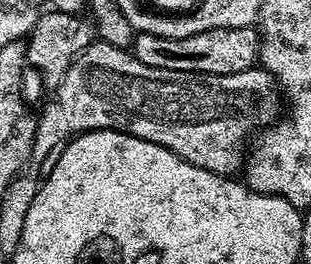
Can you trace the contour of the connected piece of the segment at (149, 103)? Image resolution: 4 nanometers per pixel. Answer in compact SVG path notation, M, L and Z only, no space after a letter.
M101 41L91 43L89 49L70 66L63 83L56 90L56 96L58 103L48 104L42 115L40 111L38 131L34 134L35 156L46 155L53 147L61 148L74 136L86 131L119 131L166 147L184 161L200 169L208 169L211 175L227 177L243 170L244 148L248 140L278 122L278 110L284 107L280 88L267 71L251 69L227 75L209 75L176 69L152 69L152 65L144 65L144 61L137 59L127 48L125 51L122 47L113 47Z

